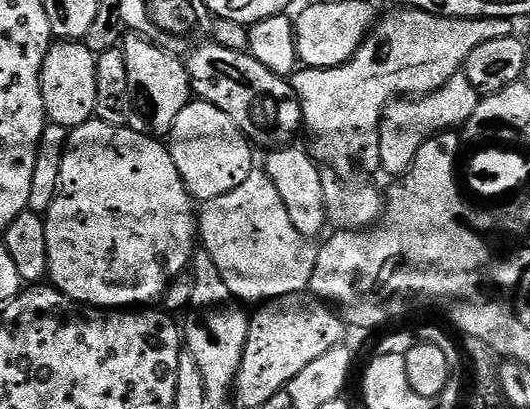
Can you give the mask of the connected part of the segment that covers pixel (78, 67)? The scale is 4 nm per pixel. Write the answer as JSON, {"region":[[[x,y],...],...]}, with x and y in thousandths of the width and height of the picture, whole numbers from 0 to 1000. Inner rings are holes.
{"region":[[[109,98],[96,110],[92,127],[87,130],[83,166],[79,169],[79,242],[83,244],[89,291],[94,298],[123,308],[130,320],[177,289],[177,267],[181,264],[181,137],[164,117],[160,100]]]}

